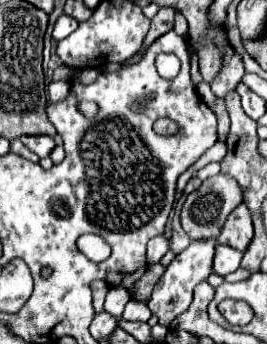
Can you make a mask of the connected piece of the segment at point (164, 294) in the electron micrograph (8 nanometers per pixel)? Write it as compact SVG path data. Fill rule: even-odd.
M216 238L210 240L194 240L184 252L180 252L166 268L166 272L162 274L162 278L158 280L158 284L154 286L152 292L152 300L148 302L148 308L152 310L154 316L160 318L160 324L170 326L170 322L182 314L190 302L192 302L192 290L198 282L206 280L212 274L212 258L216 252Z

